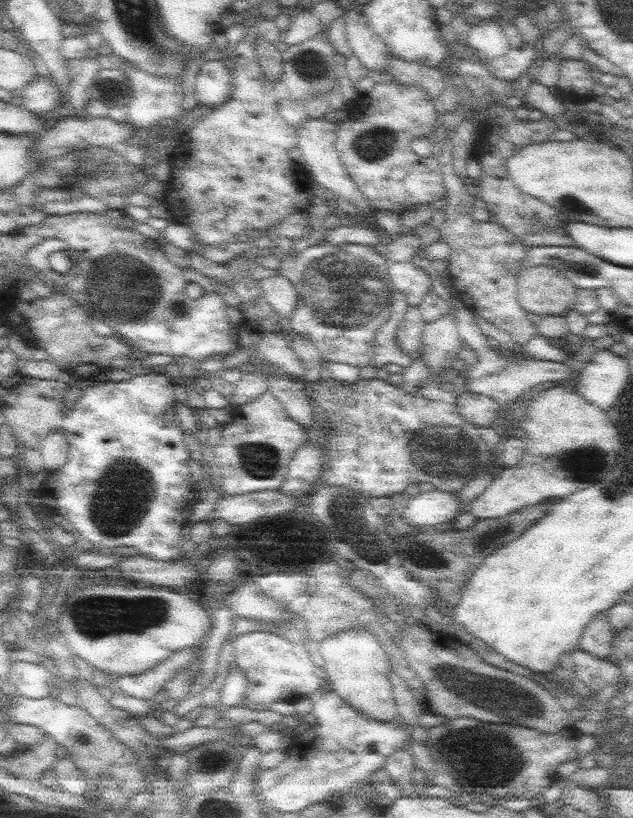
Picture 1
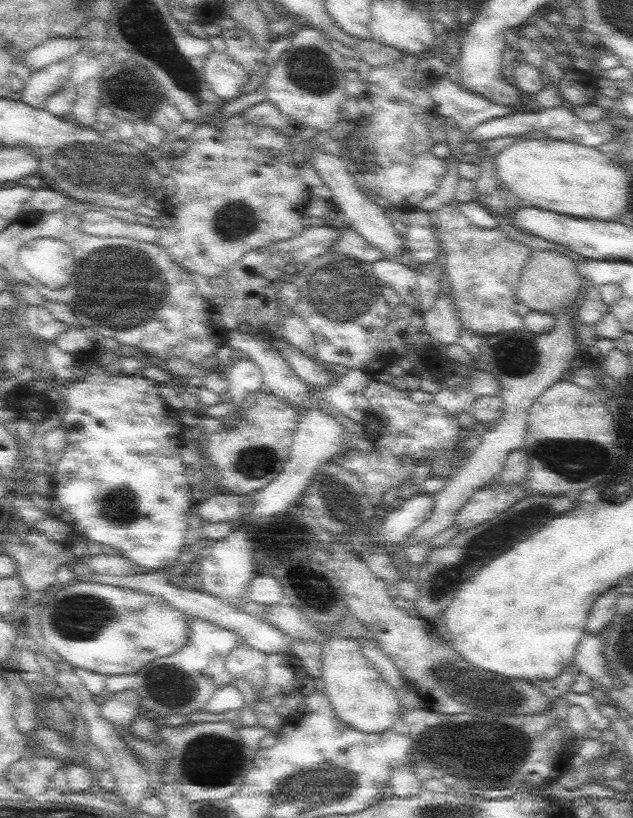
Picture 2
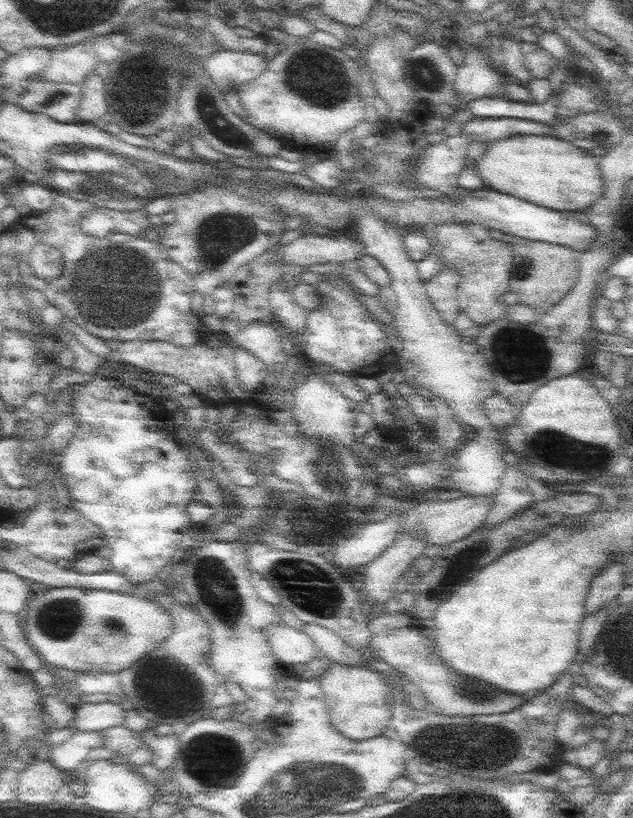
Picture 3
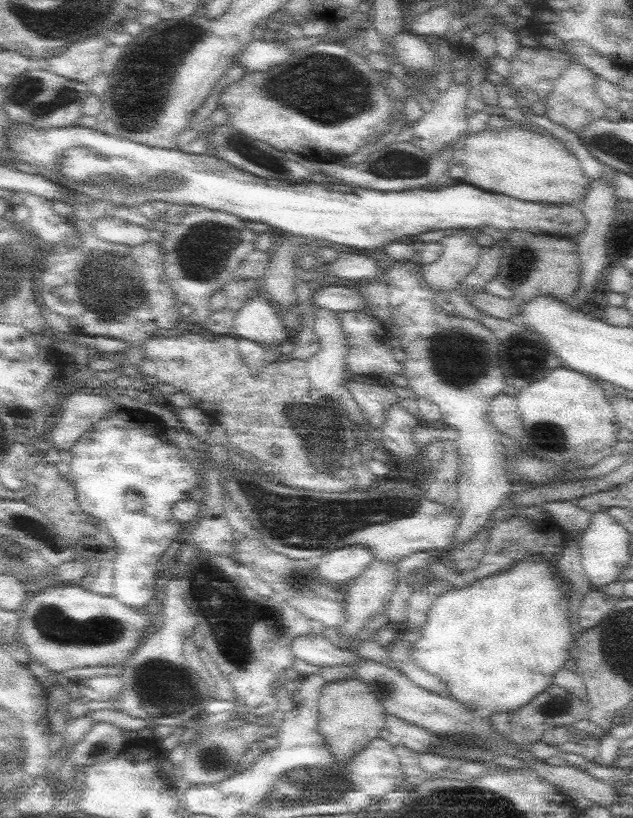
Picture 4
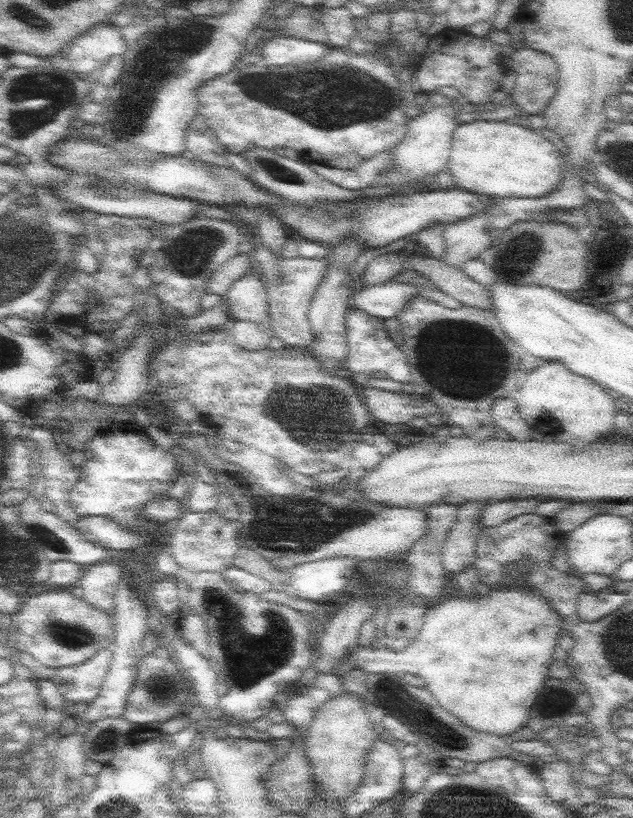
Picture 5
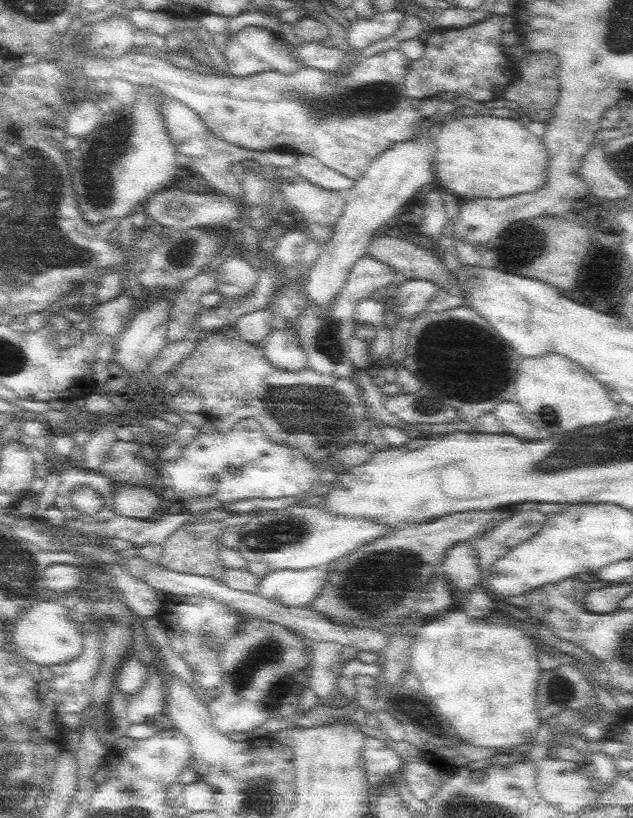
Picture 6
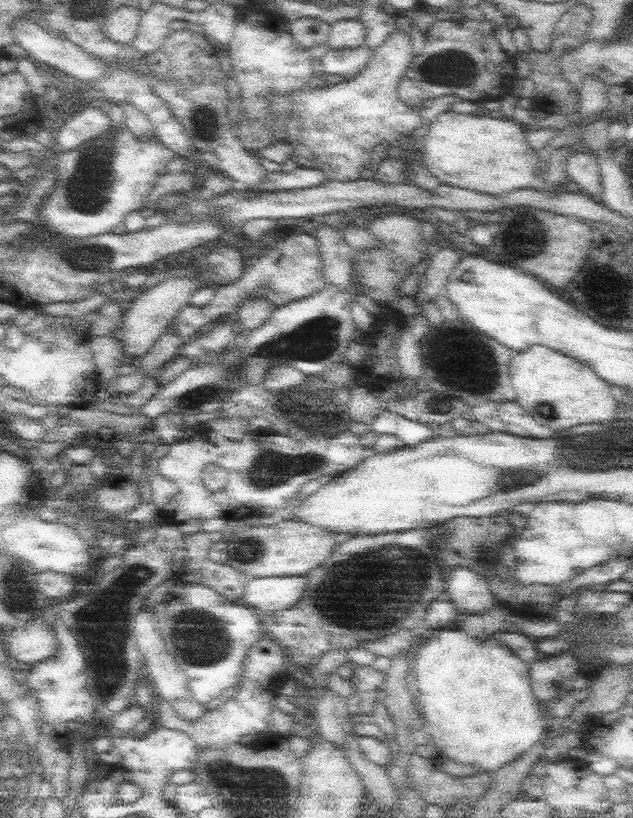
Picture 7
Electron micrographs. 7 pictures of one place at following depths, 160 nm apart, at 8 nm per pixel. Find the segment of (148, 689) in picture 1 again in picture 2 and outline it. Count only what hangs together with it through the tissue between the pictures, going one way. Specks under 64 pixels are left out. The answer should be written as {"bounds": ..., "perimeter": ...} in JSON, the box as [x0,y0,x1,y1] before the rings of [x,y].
{"bounds":[100,689,141,731],"perimeter":[[[130,689],[109,696],[110,700],[100,700],[102,714],[118,730],[127,731],[141,708],[137,692]]]}

